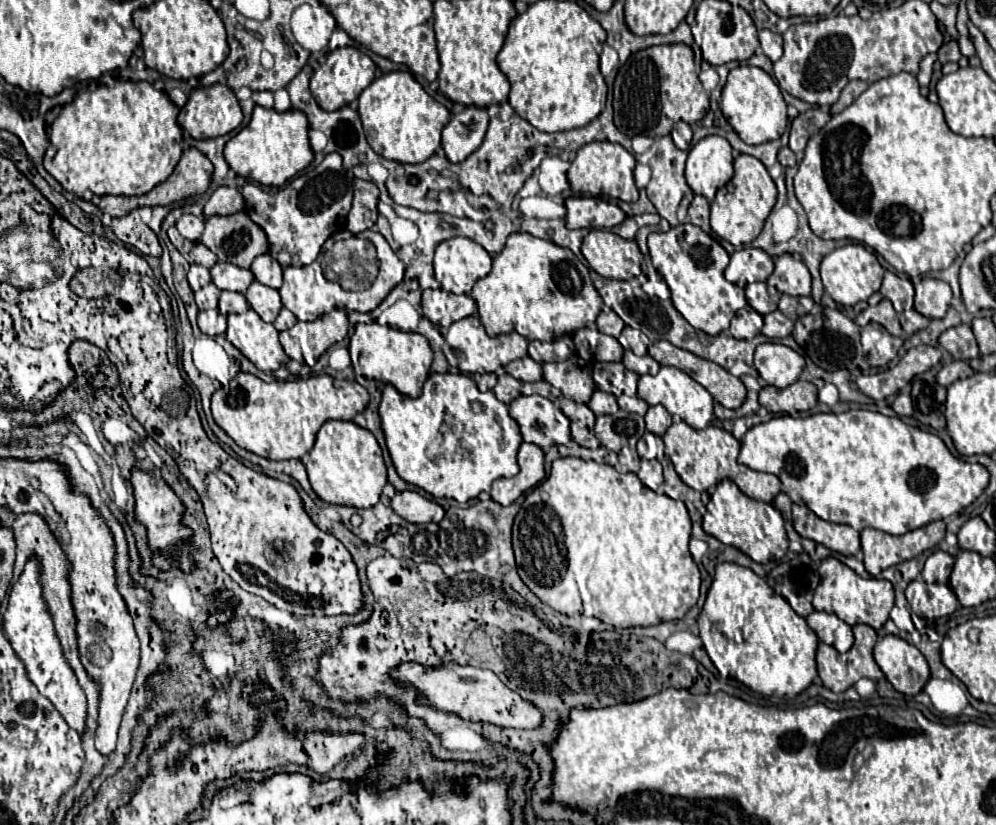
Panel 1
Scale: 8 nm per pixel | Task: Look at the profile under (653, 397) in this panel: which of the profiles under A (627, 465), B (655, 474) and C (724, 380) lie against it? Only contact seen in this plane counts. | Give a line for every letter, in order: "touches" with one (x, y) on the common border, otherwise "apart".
A: apart
B: apart
C: touches (692, 378)

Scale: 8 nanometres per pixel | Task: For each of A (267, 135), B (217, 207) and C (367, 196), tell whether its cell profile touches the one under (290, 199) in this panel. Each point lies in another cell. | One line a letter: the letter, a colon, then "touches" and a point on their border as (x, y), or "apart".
A: touches (287, 182)
B: touches (243, 199)
C: touches (351, 204)

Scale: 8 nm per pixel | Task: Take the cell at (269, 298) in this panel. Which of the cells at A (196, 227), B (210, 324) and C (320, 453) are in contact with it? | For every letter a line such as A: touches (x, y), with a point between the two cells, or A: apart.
A: apart
B: apart
C: apart

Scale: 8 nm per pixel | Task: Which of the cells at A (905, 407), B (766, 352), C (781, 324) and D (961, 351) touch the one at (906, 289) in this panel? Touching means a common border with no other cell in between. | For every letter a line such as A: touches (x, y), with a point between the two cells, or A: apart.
A: apart
B: apart
C: apart
D: apart

